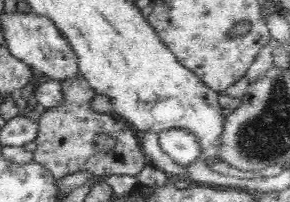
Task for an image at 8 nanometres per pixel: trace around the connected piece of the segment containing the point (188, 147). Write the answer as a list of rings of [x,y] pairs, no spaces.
[[[165,130],[158,135],[158,142],[165,153],[180,167],[191,165],[201,156],[201,148],[197,145],[197,139],[187,130]]]

